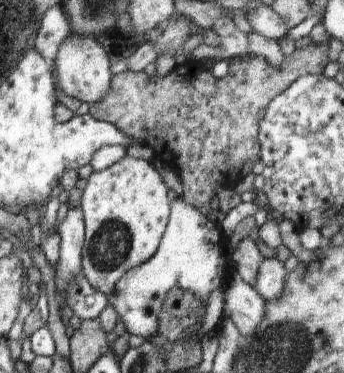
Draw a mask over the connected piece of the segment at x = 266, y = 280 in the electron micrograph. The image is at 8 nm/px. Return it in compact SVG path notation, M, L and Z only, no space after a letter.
M264 258L259 264L254 288L268 303L281 295L284 289L284 281L288 273L284 263L277 260L277 258Z

